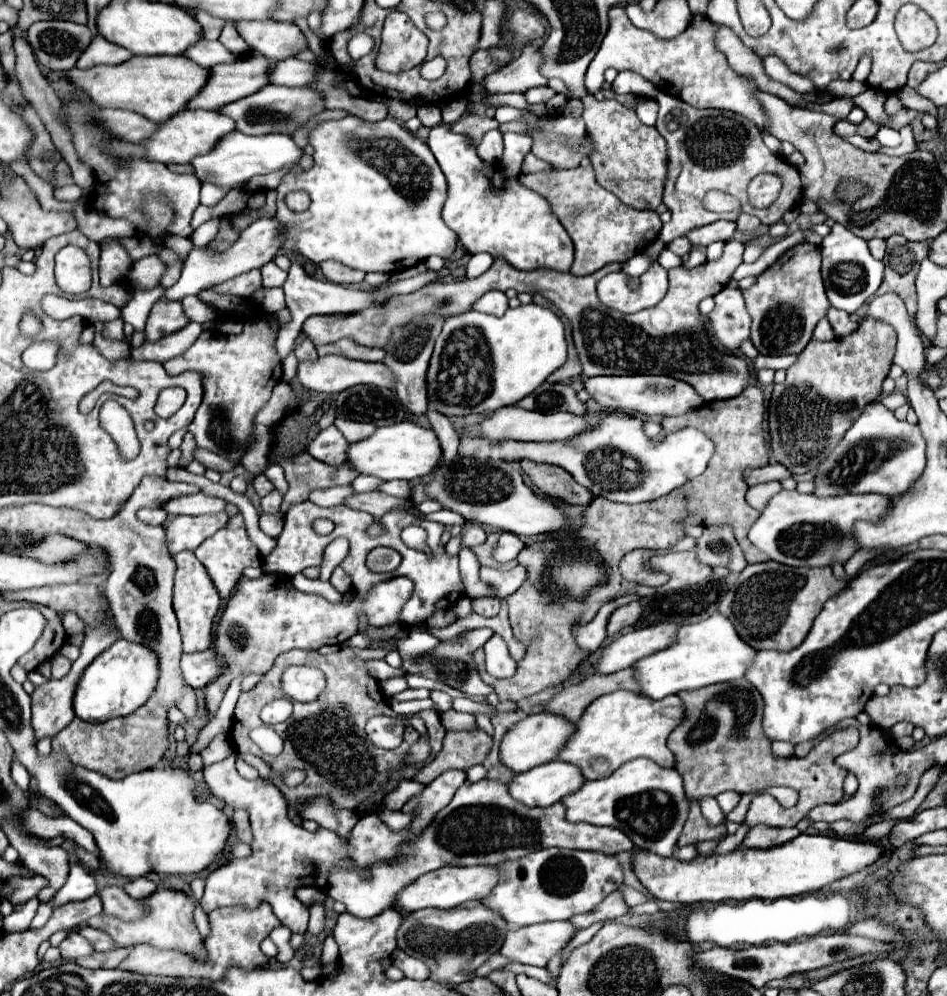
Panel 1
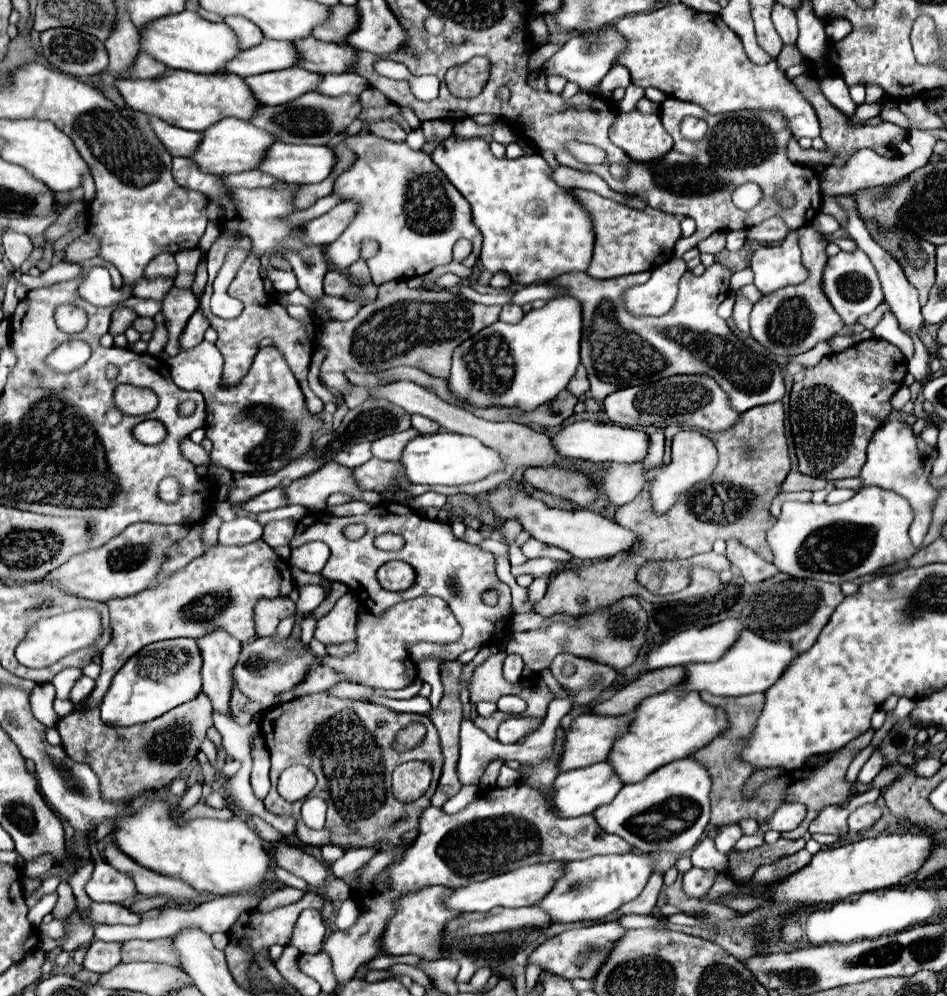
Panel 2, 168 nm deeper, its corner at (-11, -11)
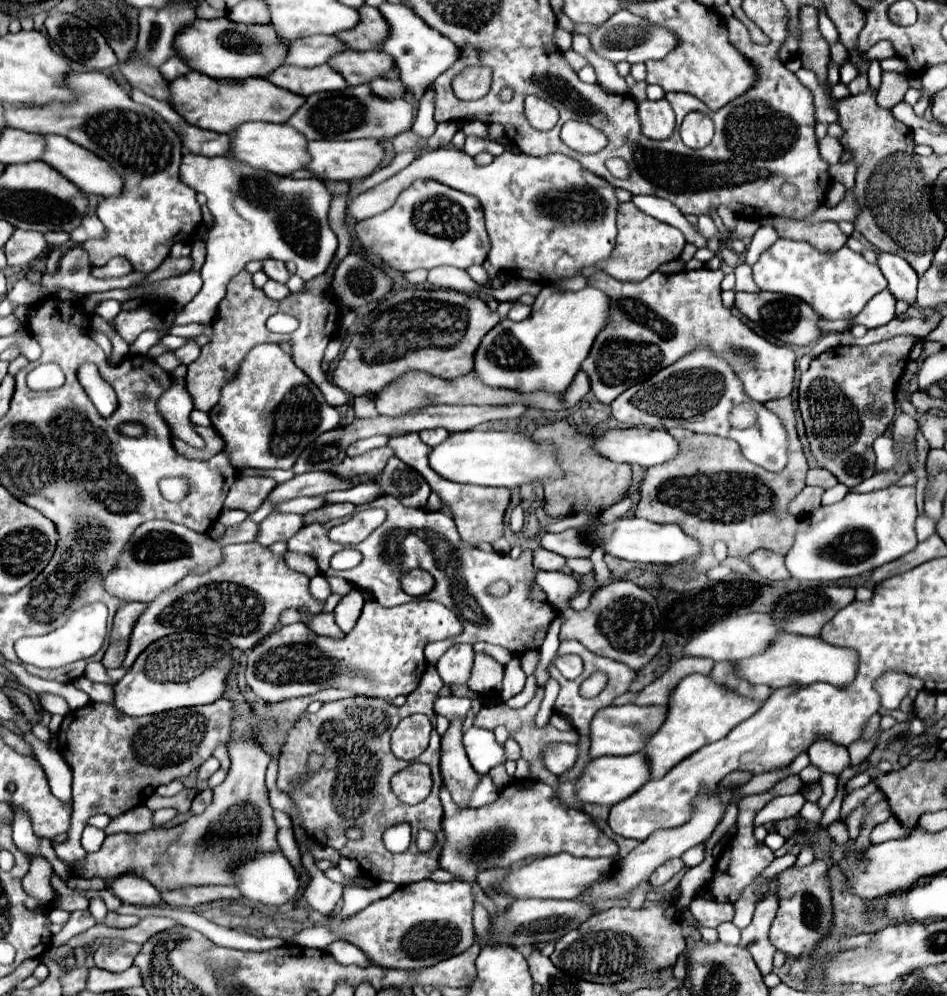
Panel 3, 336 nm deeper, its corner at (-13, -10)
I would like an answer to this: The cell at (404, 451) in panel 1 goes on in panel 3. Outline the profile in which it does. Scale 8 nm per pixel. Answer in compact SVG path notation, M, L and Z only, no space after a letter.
M462 431L450 433L448 439L432 447L428 455L430 467L448 481L484 487L520 487L542 477L560 477L556 451L552 445L538 445L532 439L512 431Z

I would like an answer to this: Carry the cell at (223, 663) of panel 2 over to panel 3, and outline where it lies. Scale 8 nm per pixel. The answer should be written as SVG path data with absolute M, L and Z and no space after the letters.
M234 659L232 671L228 673L228 683L222 695L222 699L236 703L236 715L232 717L232 739L226 743L232 765L224 783L214 789L214 801L210 803L210 807L202 815L190 817L186 823L172 829L150 829L146 833L136 833L136 835L132 833L108 835L100 851L86 855L86 861L82 867L84 877L90 875L90 877L114 879L122 873L134 873L148 880L152 885L156 885L158 889L176 889L176 887L188 887L188 885L234 885L234 879L228 873L230 865L234 865L242 857L248 857L252 851L278 851L276 823L272 817L272 807L268 805L266 785L264 785L264 775L270 763L270 755L266 755L260 743L256 743L256 739L248 735L248 723L252 723L252 719L248 719L248 707L238 689L238 681L236 681L238 667L240 663L238 659Z

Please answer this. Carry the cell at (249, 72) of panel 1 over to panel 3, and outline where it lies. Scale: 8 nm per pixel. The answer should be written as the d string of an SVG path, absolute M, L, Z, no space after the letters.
M328 65L320 67L278 67L272 73L264 77L266 81L274 83L276 87L282 87L286 91L292 91L296 95L312 95L316 91L336 91L348 87L344 77L336 71L332 71Z

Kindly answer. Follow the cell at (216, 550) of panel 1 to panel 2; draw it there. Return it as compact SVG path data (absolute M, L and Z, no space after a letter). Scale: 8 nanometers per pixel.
M262 540L248 546L212 546L204 556L172 574L174 576L166 576L154 588L148 588L138 596L108 602L114 630L112 640L102 652L102 672L88 698L90 704L76 710L98 706L102 696L108 692L114 674L146 644L178 636L200 638L214 628L222 628L236 640L248 642L256 638L256 602L262 598L286 598L294 590L290 566Z

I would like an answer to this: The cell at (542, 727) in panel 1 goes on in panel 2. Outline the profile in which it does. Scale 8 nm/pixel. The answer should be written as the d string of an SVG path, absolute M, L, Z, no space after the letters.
M582 714L566 730L564 756L560 770L584 768L608 760L614 742L628 730L630 716Z

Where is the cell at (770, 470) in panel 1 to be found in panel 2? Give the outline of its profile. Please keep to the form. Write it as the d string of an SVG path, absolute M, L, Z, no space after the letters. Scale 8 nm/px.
M792 470L788 474L788 478L782 484L782 492L792 492L792 490L822 490L828 482L824 478L814 478L814 476L806 476L802 472Z

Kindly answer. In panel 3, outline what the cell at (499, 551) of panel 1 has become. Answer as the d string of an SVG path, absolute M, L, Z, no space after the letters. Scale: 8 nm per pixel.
M566 529L562 533L542 533L538 537L542 549L558 553L562 557L590 557L594 546L580 537L580 529Z

